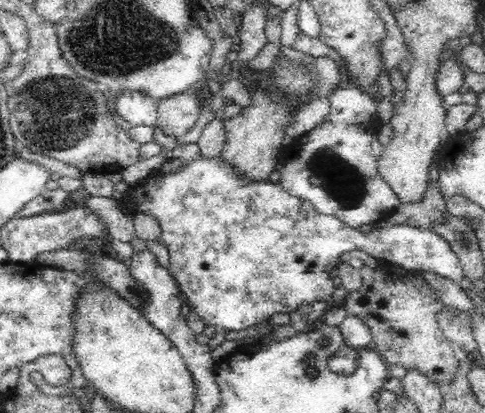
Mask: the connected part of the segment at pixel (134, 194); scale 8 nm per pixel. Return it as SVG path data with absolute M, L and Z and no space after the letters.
M198 143L177 145L168 157L183 159L185 168L167 176L160 176L157 172L149 175L129 186L121 196L121 202L129 212L137 209L157 215L169 251L169 269L186 298L185 302L206 326L213 326L219 333L255 326L276 313L291 314L303 304L329 301L334 288L326 276L339 257L351 250L364 250L373 258L391 261L406 269L433 270L455 282L463 280L458 256L450 249L449 243L429 229L395 225L363 232L336 216L321 214L309 201L293 196L280 183L265 180L246 184L220 156L200 158L198 154Z

